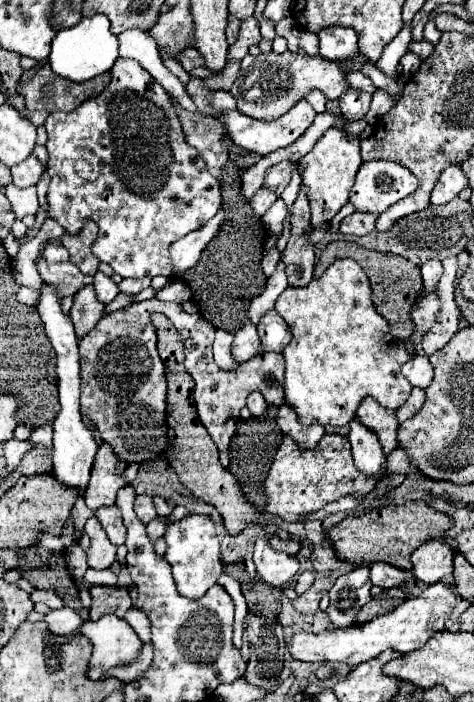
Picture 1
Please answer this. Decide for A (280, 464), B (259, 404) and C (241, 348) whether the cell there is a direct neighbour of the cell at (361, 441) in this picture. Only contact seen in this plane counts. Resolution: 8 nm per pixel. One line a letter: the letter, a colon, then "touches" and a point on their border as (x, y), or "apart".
A: touches (354, 462)
B: apart
C: apart

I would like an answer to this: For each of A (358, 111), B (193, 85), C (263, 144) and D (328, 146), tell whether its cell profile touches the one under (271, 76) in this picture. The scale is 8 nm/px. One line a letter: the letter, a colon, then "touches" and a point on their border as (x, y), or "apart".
A: touches (342, 92)
B: touches (234, 97)
C: touches (263, 119)
D: apart

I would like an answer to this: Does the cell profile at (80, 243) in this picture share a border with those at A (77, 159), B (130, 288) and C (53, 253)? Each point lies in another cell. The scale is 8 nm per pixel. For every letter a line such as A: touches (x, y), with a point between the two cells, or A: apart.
A: touches (93, 241)
B: apart
C: touches (65, 248)

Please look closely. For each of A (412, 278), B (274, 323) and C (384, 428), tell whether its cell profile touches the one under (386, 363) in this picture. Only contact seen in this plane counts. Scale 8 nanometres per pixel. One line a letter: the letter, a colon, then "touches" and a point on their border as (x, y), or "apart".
A: touches (370, 289)
B: touches (288, 327)
C: touches (376, 401)

